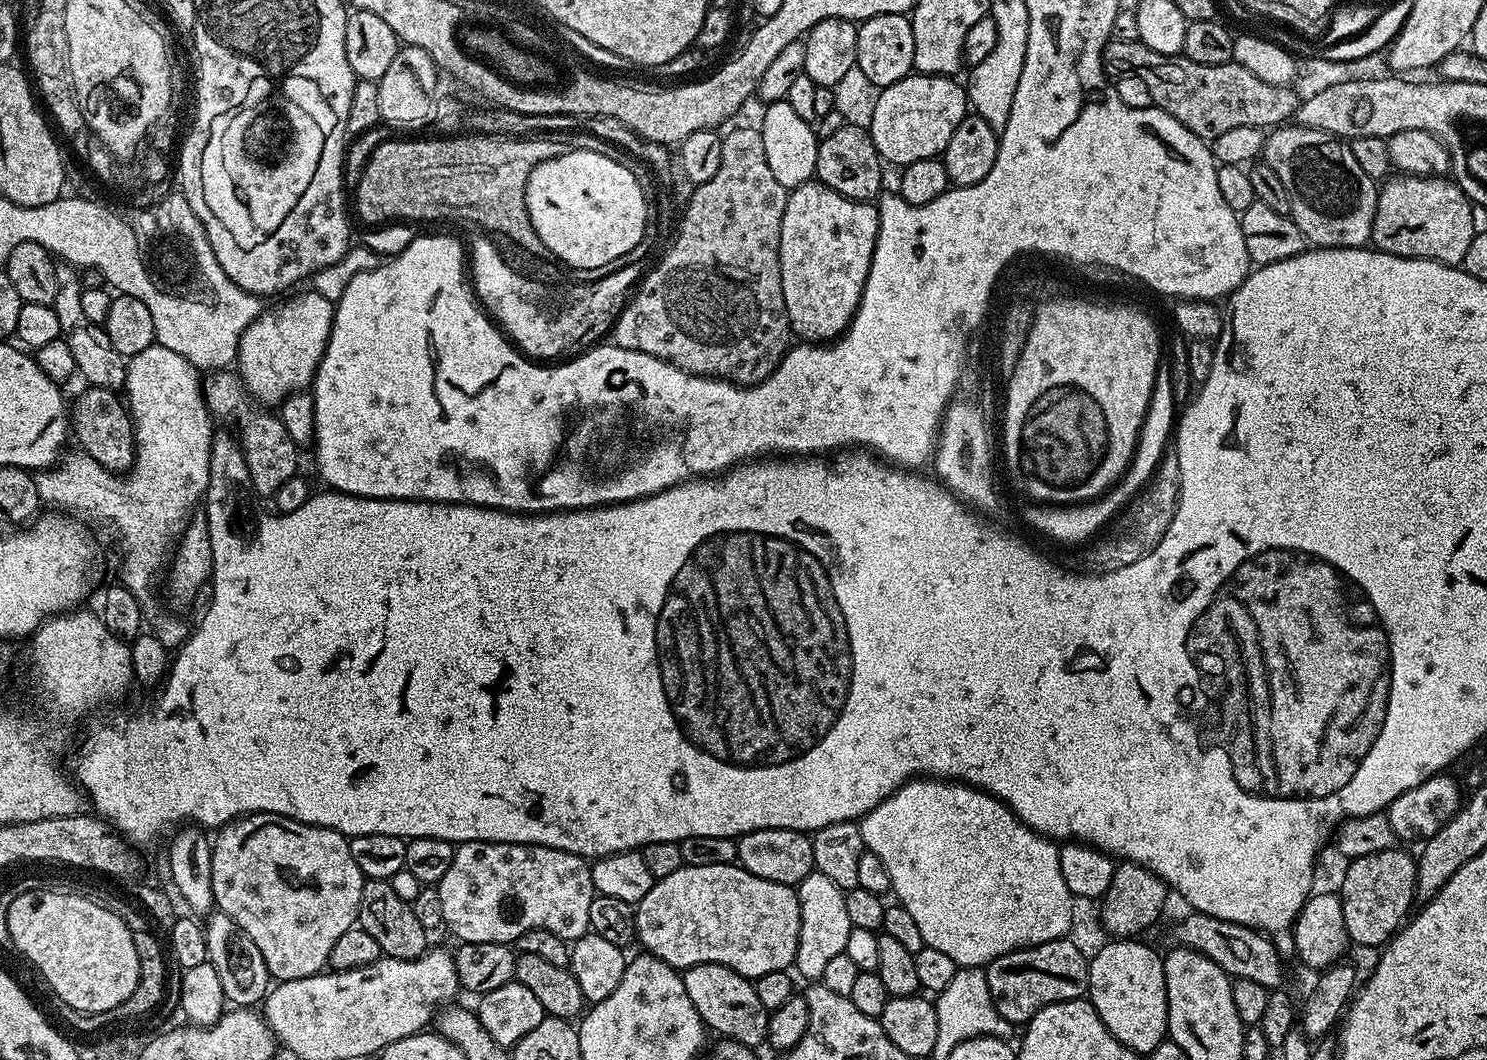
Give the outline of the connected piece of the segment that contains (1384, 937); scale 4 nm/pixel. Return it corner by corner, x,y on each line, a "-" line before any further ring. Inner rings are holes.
1397,846
1378,854
1366,854
1347,865
1349,868
1344,872
1338,895
1342,902
1342,918
1346,918
1346,934
1353,945
1379,949
1409,919
1416,900
1417,857
1403,852
1402,848

